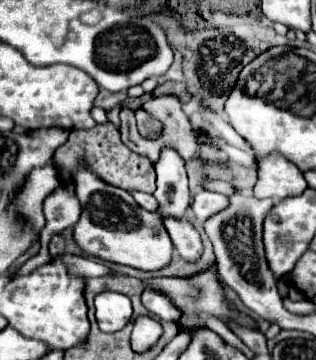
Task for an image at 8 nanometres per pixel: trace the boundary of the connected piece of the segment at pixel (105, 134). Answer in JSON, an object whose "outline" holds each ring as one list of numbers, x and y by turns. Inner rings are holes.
{"outline":[[96,124,94,128,90,130,72,130,68,140,54,152,54,158,56,162,68,172,68,174,74,174,74,168,78,162,86,160,90,164,90,168,102,178,106,180,108,184,112,186,118,186,122,190,128,190,128,192,154,192,154,164,140,156,140,154,134,154,132,150,128,150,122,140,120,140,120,132,114,128,114,124]]}

